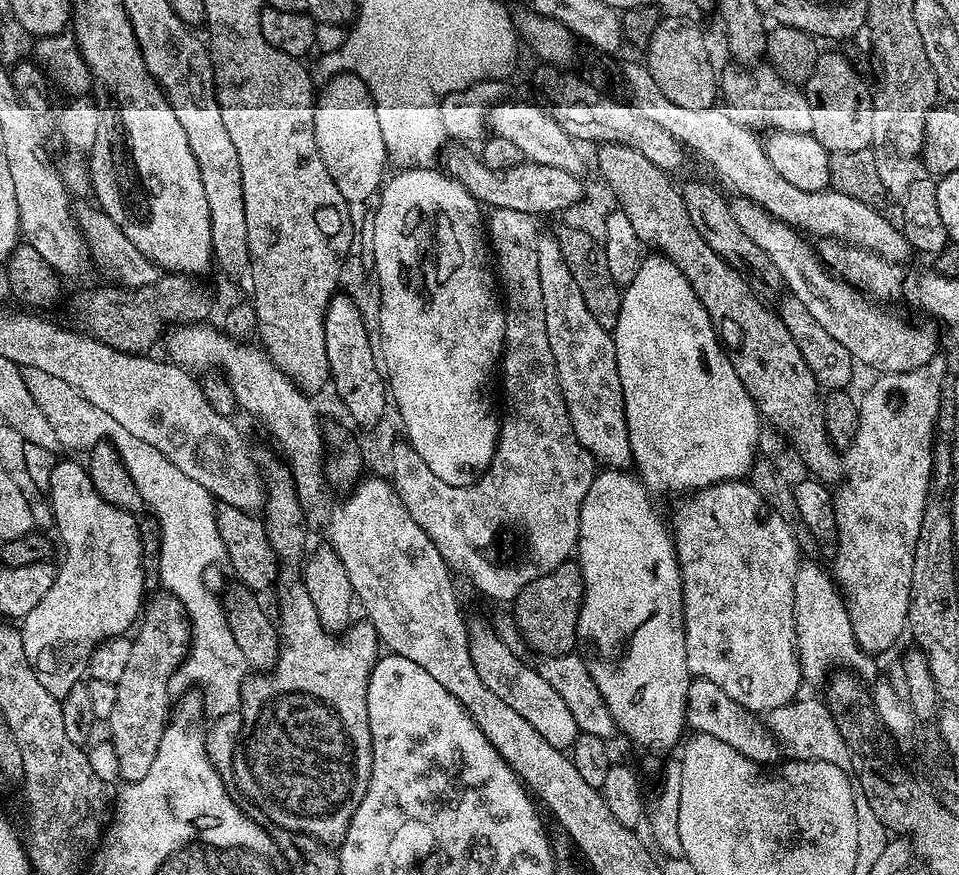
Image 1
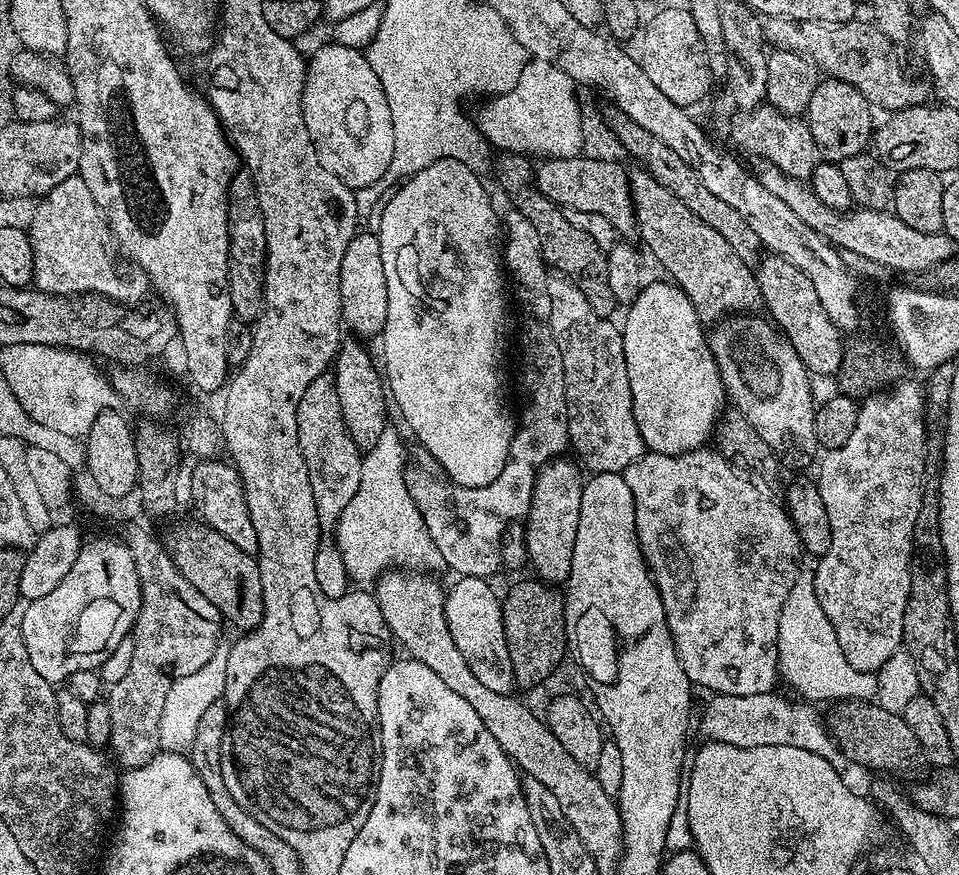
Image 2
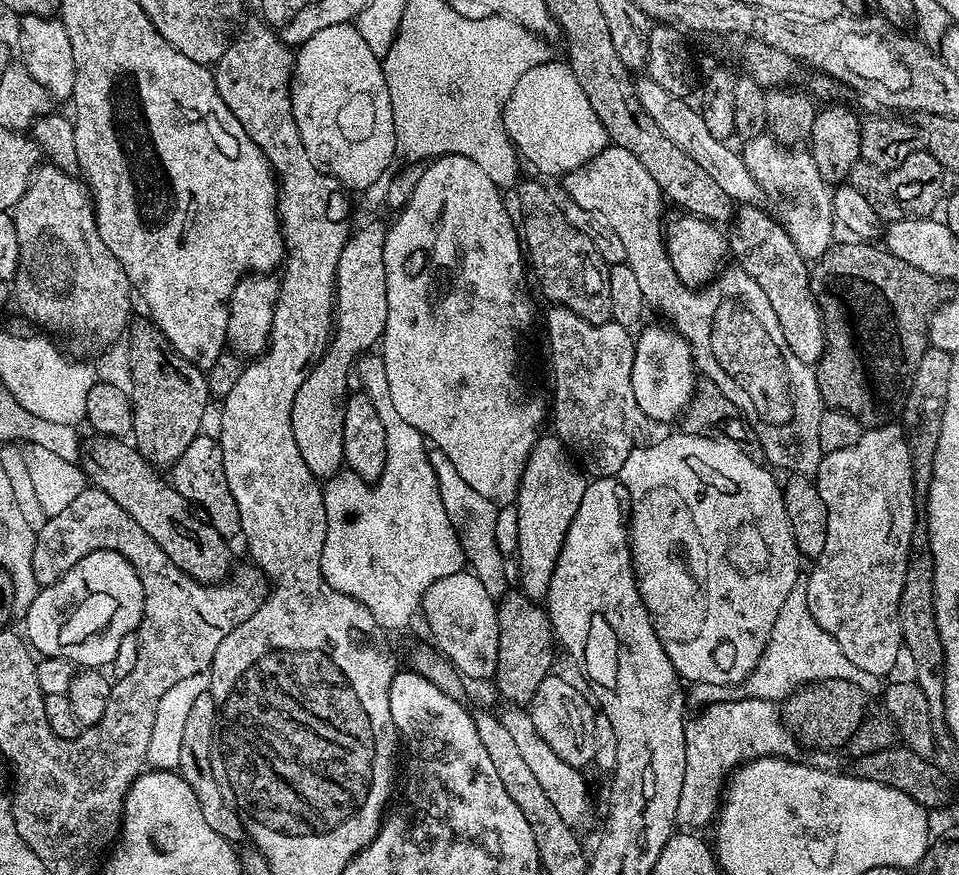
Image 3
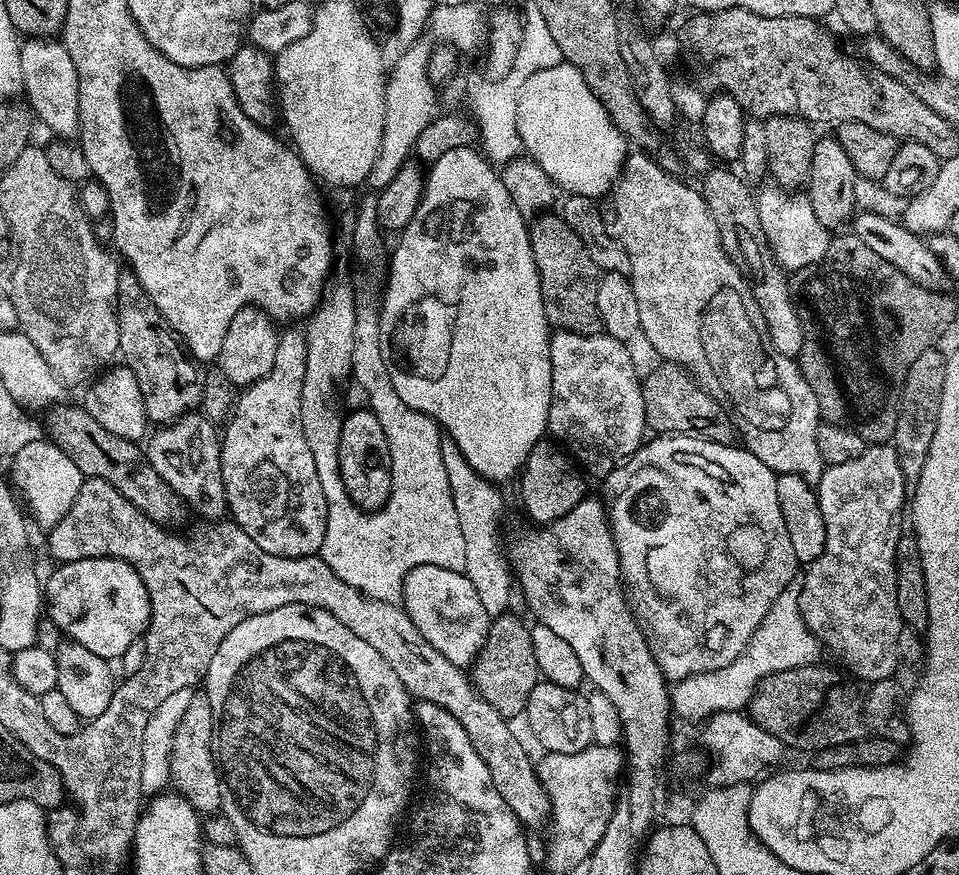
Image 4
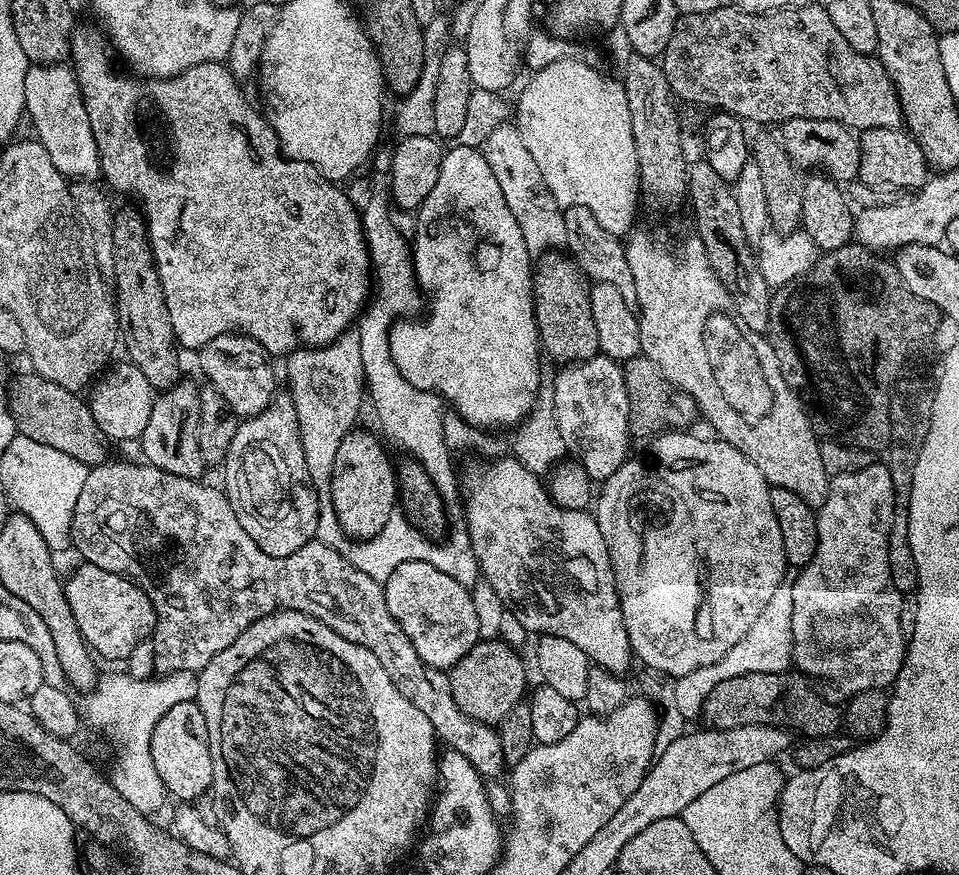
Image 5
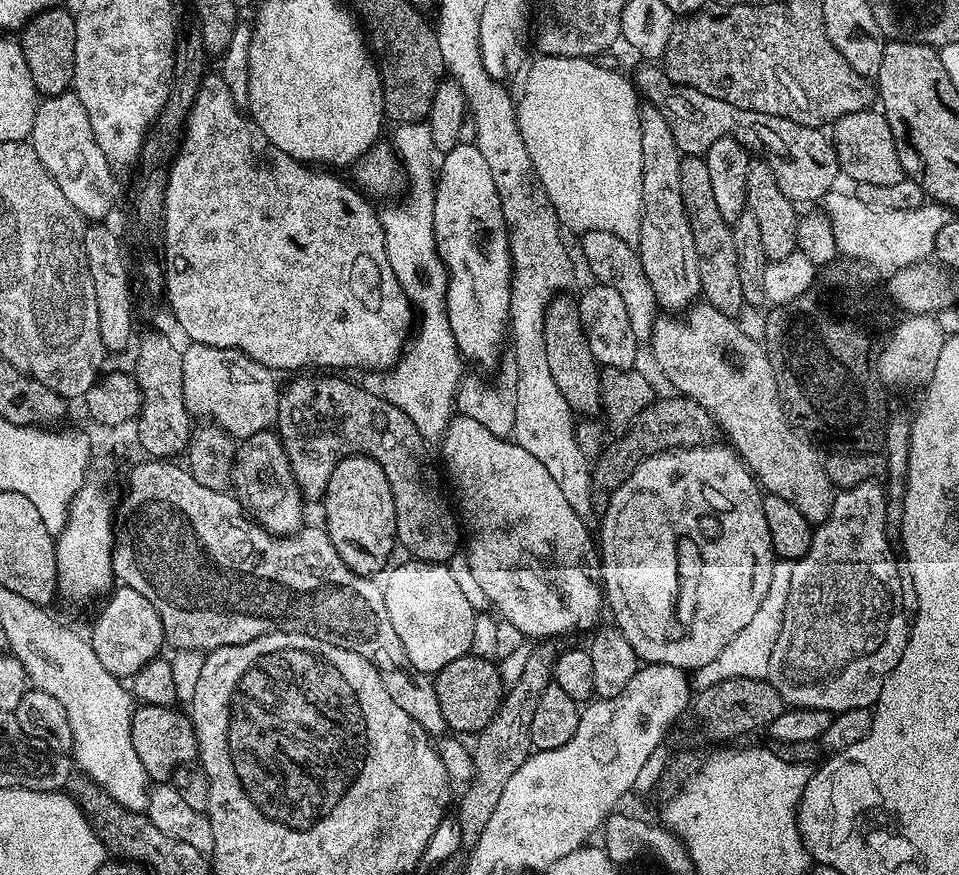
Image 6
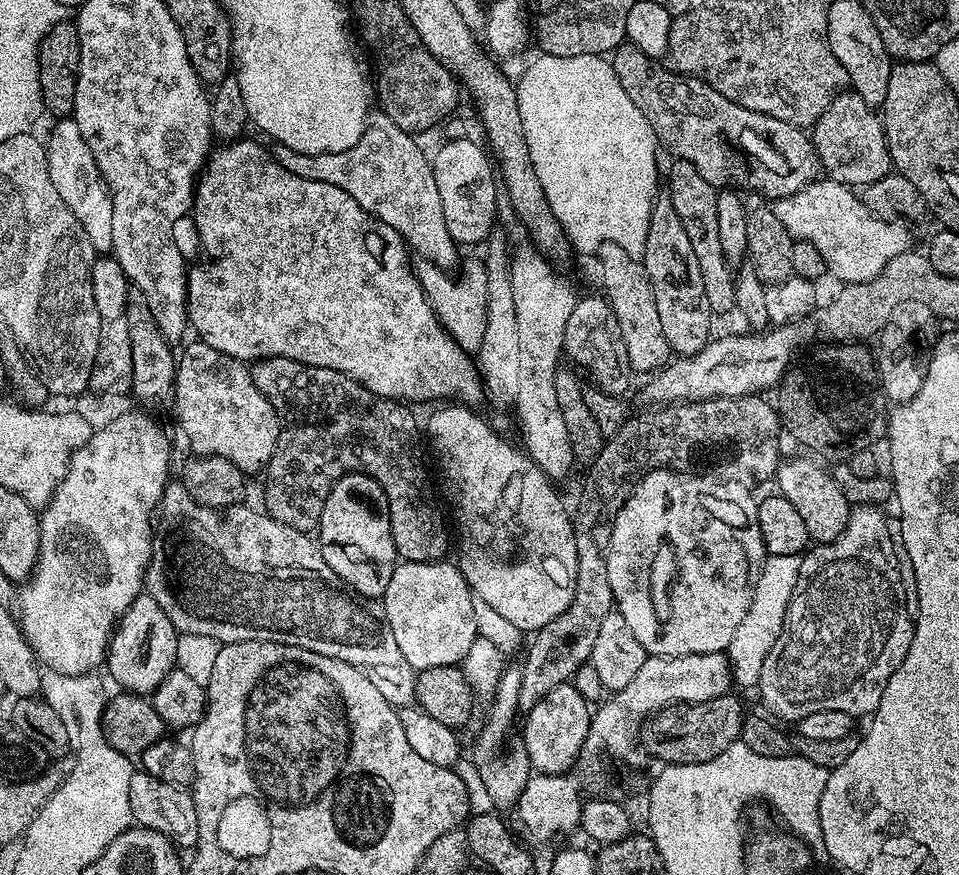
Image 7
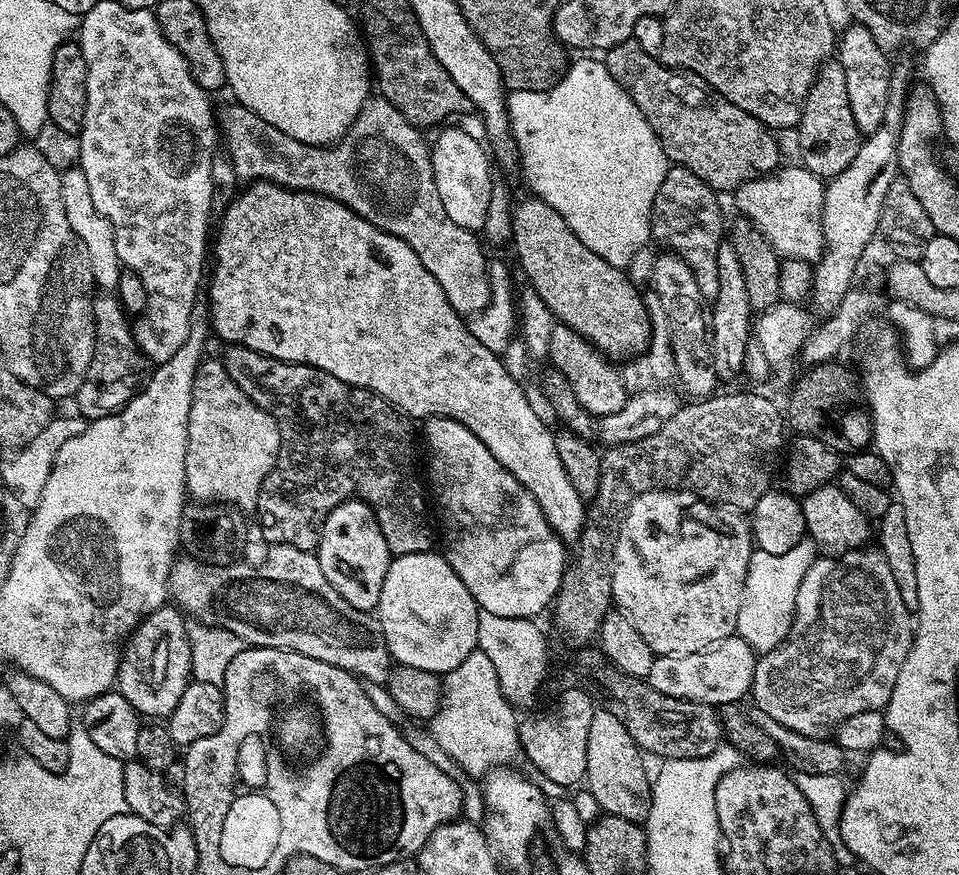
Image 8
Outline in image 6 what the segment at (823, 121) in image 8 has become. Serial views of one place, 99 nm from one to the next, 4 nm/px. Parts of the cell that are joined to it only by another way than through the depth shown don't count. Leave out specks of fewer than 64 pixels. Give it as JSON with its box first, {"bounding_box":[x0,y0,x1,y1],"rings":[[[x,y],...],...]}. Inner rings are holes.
{"bounding_box":[831,108,905,186],"rings":[[[867,108],[854,114],[846,114],[831,125],[832,144],[836,147],[840,171],[856,184],[894,186],[894,182],[905,179],[898,150],[894,146],[894,134],[886,122],[883,111]]]}

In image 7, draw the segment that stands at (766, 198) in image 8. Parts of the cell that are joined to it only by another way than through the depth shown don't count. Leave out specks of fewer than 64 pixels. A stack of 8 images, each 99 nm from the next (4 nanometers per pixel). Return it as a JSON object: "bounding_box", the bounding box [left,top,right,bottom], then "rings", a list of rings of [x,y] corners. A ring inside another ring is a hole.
{"bounding_box":[772,178,909,284],"rings":[[[817,178],[811,184],[807,184],[802,190],[798,190],[792,196],[787,196],[772,204],[774,214],[778,214],[778,222],[786,226],[786,230],[792,235],[793,241],[805,240],[814,246],[818,246],[818,254],[828,264],[828,272],[836,275],[844,284],[861,284],[870,282],[870,278],[878,278],[882,270],[898,254],[909,251],[908,232],[903,223],[881,220],[875,216],[859,195],[856,196],[847,184],[839,184],[827,178]]]}

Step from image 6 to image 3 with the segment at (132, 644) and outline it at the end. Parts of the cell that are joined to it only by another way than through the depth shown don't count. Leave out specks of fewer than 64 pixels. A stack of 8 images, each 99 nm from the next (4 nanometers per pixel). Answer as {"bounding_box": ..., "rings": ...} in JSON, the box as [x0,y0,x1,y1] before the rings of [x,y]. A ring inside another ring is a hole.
{"bounding_box":[22,550,144,670],"rings":[[[98,550],[86,554],[69,572],[37,591],[34,602],[23,613],[22,632],[41,657],[60,656],[81,669],[100,670],[111,665],[122,638],[135,633],[143,616],[144,591],[134,566],[122,554]]]}

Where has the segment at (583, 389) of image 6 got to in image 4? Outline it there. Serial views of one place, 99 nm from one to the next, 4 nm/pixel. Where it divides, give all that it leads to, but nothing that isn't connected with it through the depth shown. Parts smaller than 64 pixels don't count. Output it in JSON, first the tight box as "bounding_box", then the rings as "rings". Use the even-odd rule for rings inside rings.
{"bounding_box":[528,214,601,336],"rings":[[[541,214],[531,221],[528,237],[534,254],[534,266],[538,266],[538,282],[542,286],[542,306],[553,329],[587,336],[601,335],[598,314],[598,282],[600,267],[586,254],[582,238],[570,230],[563,215]]]}

